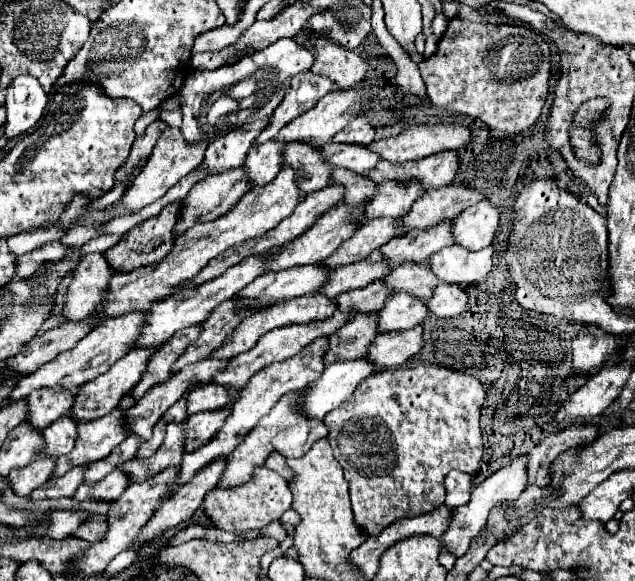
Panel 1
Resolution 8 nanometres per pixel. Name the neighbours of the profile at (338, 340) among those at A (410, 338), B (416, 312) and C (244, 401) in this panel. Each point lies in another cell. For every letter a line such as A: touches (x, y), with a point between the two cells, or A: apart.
A: touches (370, 343)
B: touches (376, 323)
C: touches (325, 351)

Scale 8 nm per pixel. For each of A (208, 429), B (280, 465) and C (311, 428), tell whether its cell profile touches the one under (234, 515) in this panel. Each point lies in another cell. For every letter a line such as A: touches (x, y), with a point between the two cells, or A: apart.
A: apart
B: touches (276, 473)
C: touches (244, 482)

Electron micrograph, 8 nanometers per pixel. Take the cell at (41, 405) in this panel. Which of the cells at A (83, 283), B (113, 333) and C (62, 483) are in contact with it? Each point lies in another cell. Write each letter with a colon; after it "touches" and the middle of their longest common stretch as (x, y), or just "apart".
A: apart
B: touches (50, 388)
C: apart

